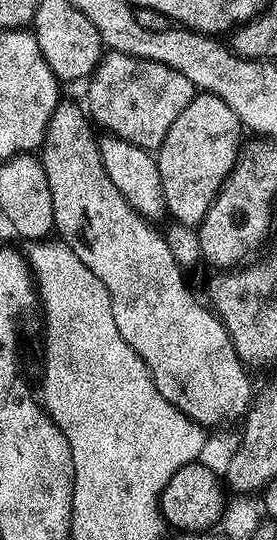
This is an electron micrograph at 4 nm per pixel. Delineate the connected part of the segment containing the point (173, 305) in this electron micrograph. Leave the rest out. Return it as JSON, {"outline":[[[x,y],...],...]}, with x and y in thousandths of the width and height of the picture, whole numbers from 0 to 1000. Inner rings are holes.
{"outline":[[[213,189],[209,200],[202,200],[181,219],[181,231],[166,241],[166,257],[144,274],[144,300],[159,320],[170,324],[173,346],[188,357],[191,394],[199,394],[195,428],[220,443],[220,448],[253,457],[260,469],[274,469],[274,476],[289,476],[289,483],[303,483],[303,491],[318,491],[318,498],[332,498],[332,506],[347,506],[347,513],[361,513],[361,522],[372,524],[375,535],[390,535],[390,550],[404,550],[404,587],[419,594],[419,609],[433,609],[433,624],[448,624],[448,631],[462,631],[462,639],[477,639],[484,652],[520,669],[520,676],[549,691],[549,706],[563,706],[563,720],[578,720],[585,733],[621,750],[635,750],[635,757],[661,761],[700,783],[718,783],[736,794],[787,791],[801,781],[845,783],[856,776],[863,781],[910,752],[903,702],[888,696],[895,693],[892,681],[877,678],[870,661],[856,657],[812,602],[801,600],[773,576],[729,554],[726,557],[715,556],[686,541],[686,531],[671,526],[668,513],[657,511],[664,496],[628,474],[617,444],[585,428],[581,431],[570,430],[556,422],[567,419],[545,407],[523,406],[505,394],[491,394],[491,387],[477,387],[477,380],[462,380],[462,372],[448,372],[448,363],[433,357],[433,350],[419,350],[419,343],[404,343],[404,328],[390,328],[390,320],[375,320],[375,298],[361,298],[361,276],[354,274],[347,248],[339,250],[336,239],[343,241],[343,237],[332,233],[329,215],[300,200],[296,206],[267,191]]]}

